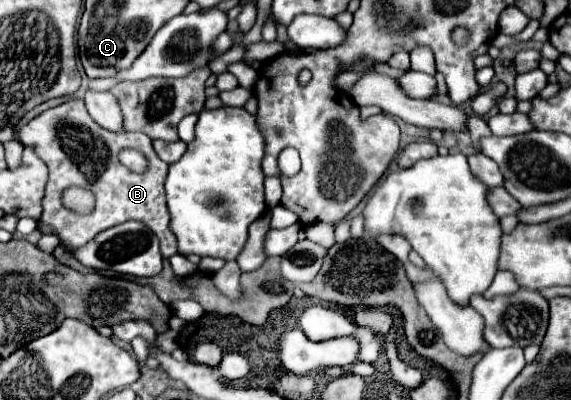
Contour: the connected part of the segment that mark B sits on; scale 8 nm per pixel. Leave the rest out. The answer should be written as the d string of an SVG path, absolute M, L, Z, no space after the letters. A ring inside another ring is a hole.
M70 100L42 112L38 118L22 126L22 132L18 132L18 136L24 146L36 150L36 154L46 162L50 170L46 196L42 200L44 212L40 220L46 226L50 226L66 246L70 248L84 246L86 242L92 242L94 236L98 236L102 230L108 230L128 220L140 220L160 238L160 250L164 258L170 258L178 252L178 240L170 230L170 212L166 208L166 194L164 194L168 164L158 158L158 154L152 148L152 140L148 140L146 134L142 132L110 134L110 130L102 130L102 126L98 126L90 118L82 100ZM122 148L136 148L144 152L144 156L150 162L148 172L136 174L124 168L118 162L118 152ZM68 186L88 188L96 196L96 208L92 210L92 214L88 214L88 218L72 214L68 208L62 206L62 190L66 190Z

